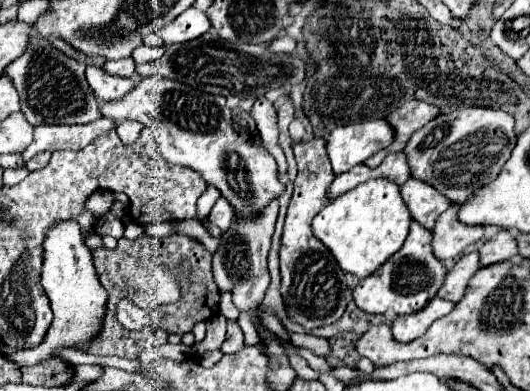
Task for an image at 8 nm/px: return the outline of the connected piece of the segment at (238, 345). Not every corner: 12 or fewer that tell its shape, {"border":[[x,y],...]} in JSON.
{"border":[[227,323],[223,355],[235,355],[243,349],[243,333],[239,325]]}

